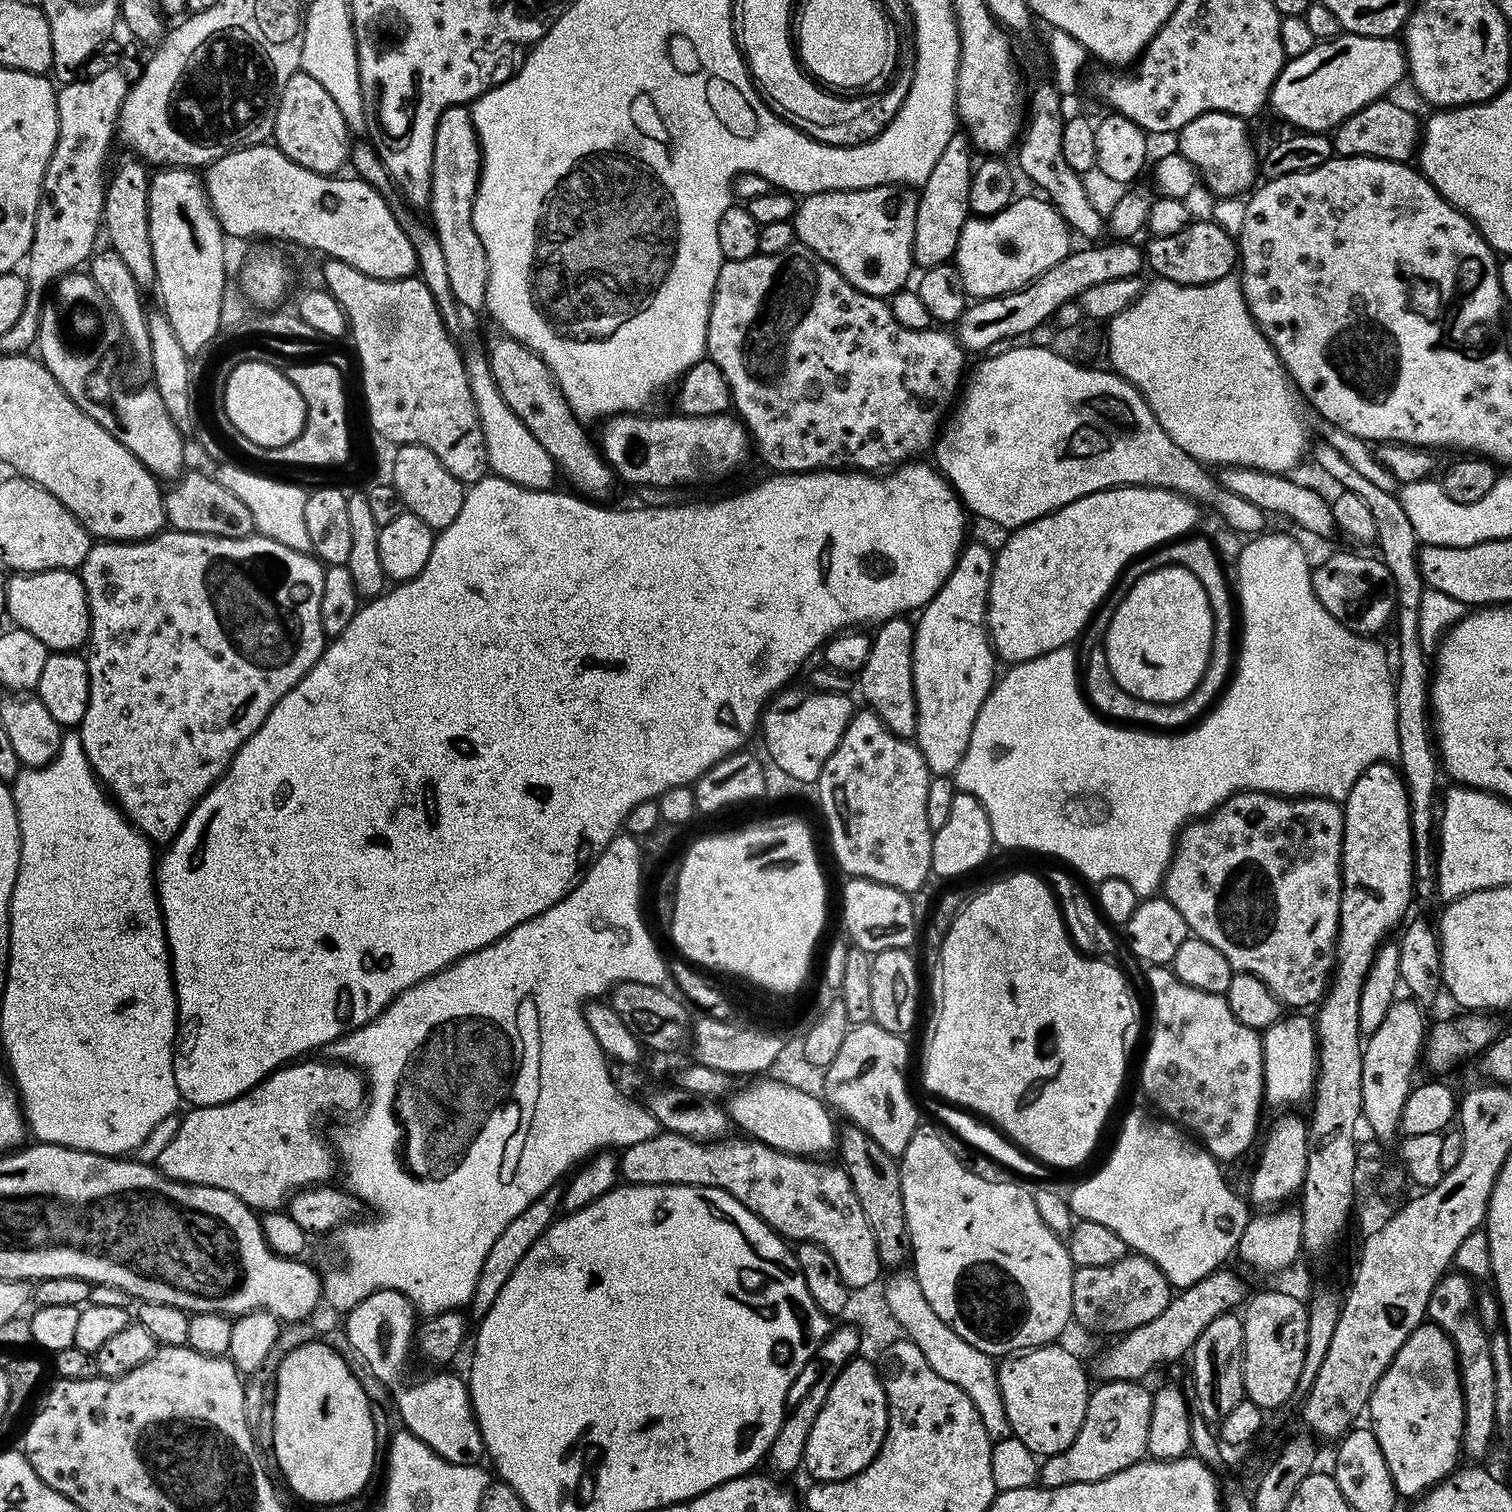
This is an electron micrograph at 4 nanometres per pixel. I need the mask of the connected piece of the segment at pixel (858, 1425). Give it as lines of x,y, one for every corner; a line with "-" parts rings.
863,1358
854,1359
836,1373
826,1402
818,1410
814,1426
810,1426
803,1471
808,1471
816,1482
850,1478
870,1466
886,1438
887,1429
888,1403
877,1365

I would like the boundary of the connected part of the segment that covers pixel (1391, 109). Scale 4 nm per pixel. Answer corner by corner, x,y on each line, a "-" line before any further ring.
1392,98
1376,100
1343,120
1331,133
1332,147
1337,157
1373,156
1379,160
1399,160
1408,162
1417,155
1418,145
1422,139
1422,124
1412,112
1407,112

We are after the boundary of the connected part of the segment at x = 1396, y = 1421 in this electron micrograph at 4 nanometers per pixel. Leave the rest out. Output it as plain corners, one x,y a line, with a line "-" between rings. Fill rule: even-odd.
1431,1322
1422,1323
1412,1331
1410,1338
1406,1338
1406,1342
1400,1347
1398,1354
1394,1354
1390,1366
1384,1371
1382,1378
1374,1386
1372,1396
1368,1400
1366,1412
1367,1415
1372,1415
1370,1427
1374,1435
1378,1438
1378,1446
1382,1446
1382,1458
1386,1458
1386,1466
1390,1470
1394,1486
1401,1497
1419,1497
1421,1494
1427,1492
1432,1485
1440,1483
1450,1473
1456,1471
1458,1467
1458,1461
1456,1459
1461,1459
1462,1456
1460,1439
1462,1438
1462,1430
1464,1429
1464,1395
1462,1394
1462,1386
1460,1385
1460,1363
1456,1357
1456,1347
1452,1345
1451,1338
1438,1325

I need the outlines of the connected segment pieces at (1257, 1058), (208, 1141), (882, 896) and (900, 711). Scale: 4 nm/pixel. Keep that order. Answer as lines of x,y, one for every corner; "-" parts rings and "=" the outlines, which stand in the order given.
1153,964
1147,969
1148,988
1152,991
1152,1033
1148,1036
1148,1049
1144,1052
1144,1061
1140,1064
1140,1084
1144,1092
1161,1108
1163,1115
1173,1124
1187,1130
1215,1160
1227,1162
1236,1160
1256,1140
1256,1131
1260,1128
1260,1107
1265,1107
1264,1099
1264,1041
1261,1033
1250,1026
1242,1026
1238,1018
1234,1018
1234,1010
1230,1010
1227,999
1219,992
1198,990
1194,986
1186,986
1173,973
1171,967
=
304,1058
277,1068
262,1082
258,1082
258,1086
225,1104
189,1107
189,1112
179,1117
178,1130
174,1138
170,1138
166,1150
158,1154
154,1167
166,1178
183,1184
226,1190
253,1210
283,1209
288,1197
296,1189
320,1186
331,1181
328,1179
335,1168
337,1171
338,1160
329,1141
327,1144
320,1137
316,1127
323,1116
332,1116
335,1112
352,1112
356,1107
357,1111
366,1100
366,1081
364,1073
351,1064
333,1062
331,1059
312,1059
316,1058
=
848,878
843,881
844,893
840,896
840,912
844,915
847,939
863,952
875,954
882,950
908,950
916,940
916,912
912,909
913,897
902,890
882,886
878,882
=
903,615
885,620
871,633
870,658
866,658
858,673
858,690
860,686
860,692
868,703
865,705
871,712
878,714
878,718
887,726
889,732
903,740
912,740
915,737
918,722
912,677
912,647
915,633
913,621

